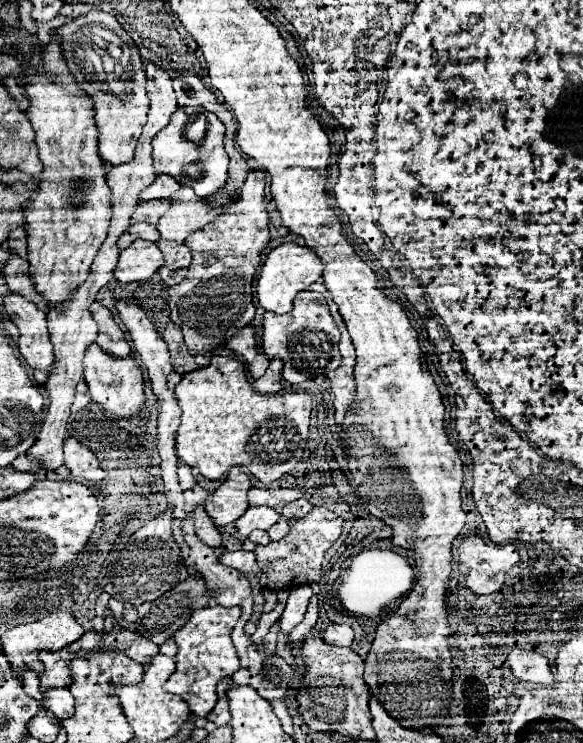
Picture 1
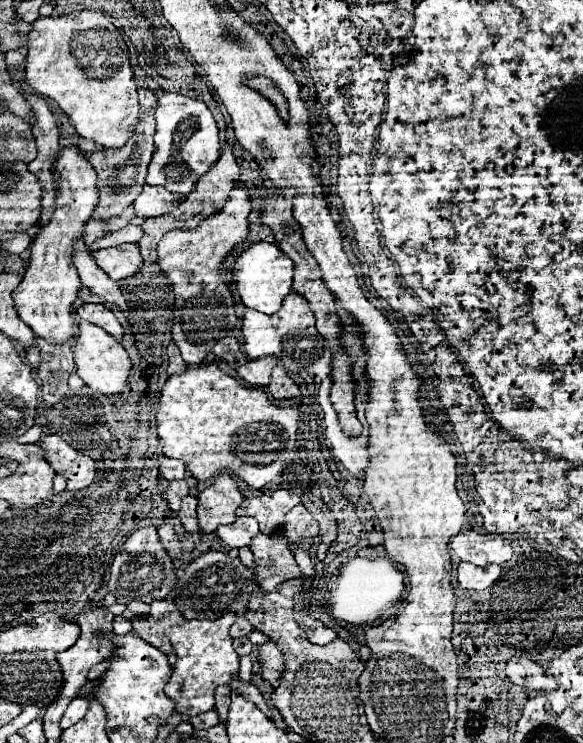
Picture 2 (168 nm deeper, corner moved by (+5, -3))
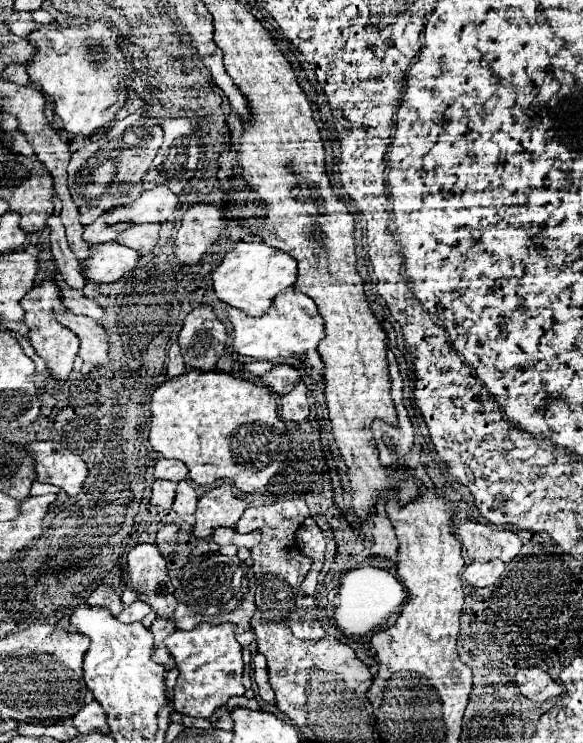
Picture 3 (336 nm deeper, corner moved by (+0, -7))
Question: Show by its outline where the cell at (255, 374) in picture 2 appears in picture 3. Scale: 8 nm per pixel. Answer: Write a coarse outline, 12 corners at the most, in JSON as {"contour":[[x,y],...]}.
{"contour":[[274,365],[260,381],[286,395],[300,381],[290,365]]}

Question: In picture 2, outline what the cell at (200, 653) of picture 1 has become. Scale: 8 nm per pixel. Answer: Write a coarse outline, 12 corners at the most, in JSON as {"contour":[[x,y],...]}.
{"contour":[[235,615],[185,621],[167,637],[177,655],[165,693],[193,717],[239,679]]}

